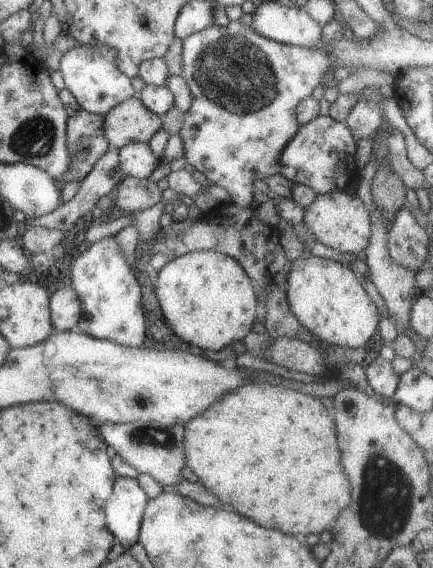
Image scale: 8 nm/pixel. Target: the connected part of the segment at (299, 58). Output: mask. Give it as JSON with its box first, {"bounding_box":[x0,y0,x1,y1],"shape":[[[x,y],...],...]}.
{"bounding_box":[179,20,331,206],"shape":[[[232,20],[225,26],[212,26],[205,30],[190,34],[182,40],[183,52],[182,63],[183,68],[181,76],[188,83],[193,95],[193,102],[190,109],[185,113],[185,120],[182,129],[179,131],[182,138],[184,158],[198,171],[202,171],[207,179],[210,179],[214,185],[219,185],[227,189],[231,195],[230,202],[241,206],[252,205],[253,190],[252,183],[256,179],[269,178],[274,174],[280,174],[281,163],[279,162],[280,154],[284,146],[294,137],[294,134],[300,129],[301,123],[296,115],[296,106],[304,98],[311,95],[314,88],[321,83],[324,73],[331,65],[331,55],[321,47],[295,46],[278,43],[277,41],[268,39],[258,35],[250,26],[242,25],[238,20]]]}

